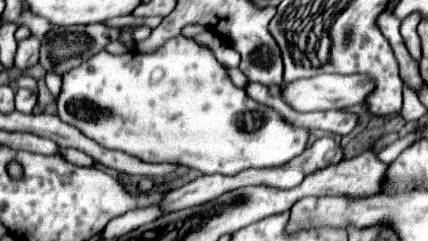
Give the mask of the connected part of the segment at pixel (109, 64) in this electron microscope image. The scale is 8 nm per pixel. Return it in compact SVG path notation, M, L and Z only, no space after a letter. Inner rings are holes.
M176 36L176 38L170 38L164 46L160 46L156 52L150 52L150 54L140 54L140 52L128 52L128 54L122 54L122 56L114 56L106 50L98 52L96 56L88 58L82 66L70 70L64 78L62 78L62 92L56 100L56 108L58 108L58 116L76 126L84 136L92 138L94 142L98 142L100 146L104 148L110 148L110 150L120 150L120 152L126 152L126 154L132 154L144 162L172 162L172 164L182 164L182 166L190 166L202 174L236 174L236 172L242 172L242 170L248 170L248 168L264 168L264 166L282 166L286 162L290 162L294 156L302 154L304 148L306 148L306 140L308 140L308 130L304 128L292 128L290 124L286 124L272 108L266 108L258 102L254 102L244 90L236 88L228 76L228 68L224 64L220 64L216 60L216 56L212 54L212 50L204 44L198 44L190 38L184 38L184 36Z

